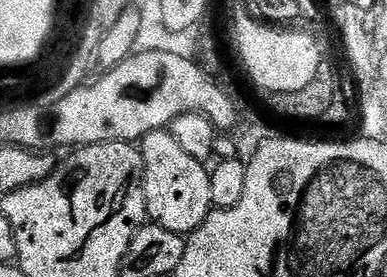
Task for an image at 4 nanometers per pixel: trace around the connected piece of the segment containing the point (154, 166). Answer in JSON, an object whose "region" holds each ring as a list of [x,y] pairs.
{"region":[[[169,129],[153,130],[140,139],[142,180],[146,184],[146,216],[153,225],[168,228],[168,232],[188,236],[210,214],[212,184],[209,169],[197,162],[170,135]]]}

